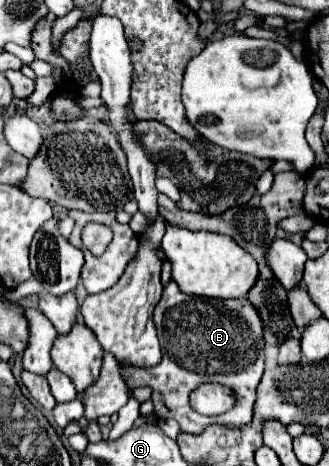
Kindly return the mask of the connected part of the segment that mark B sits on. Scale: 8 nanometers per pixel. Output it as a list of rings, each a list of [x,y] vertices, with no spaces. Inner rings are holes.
[[[171,279],[165,285],[163,297],[155,307],[153,321],[161,341],[163,359],[159,365],[149,369],[121,363],[121,377],[125,379],[127,387],[151,387],[155,417],[175,419],[181,425],[181,431],[185,433],[201,435],[201,431],[205,431],[207,425],[249,425],[253,421],[255,389],[261,381],[265,365],[263,323],[255,307],[247,299],[207,301],[195,295],[185,295]],[[199,383],[223,383],[231,387],[237,393],[235,409],[219,417],[205,417],[193,411],[189,405],[189,393]]]

